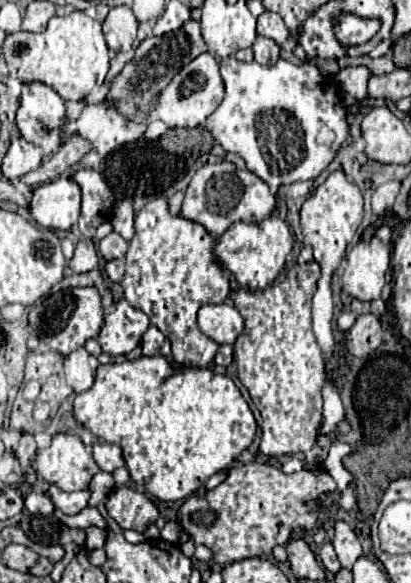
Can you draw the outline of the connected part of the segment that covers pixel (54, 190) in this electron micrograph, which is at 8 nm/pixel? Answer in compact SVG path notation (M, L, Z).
M58 178L34 188L32 218L50 230L70 230L80 216L80 188L70 178Z

